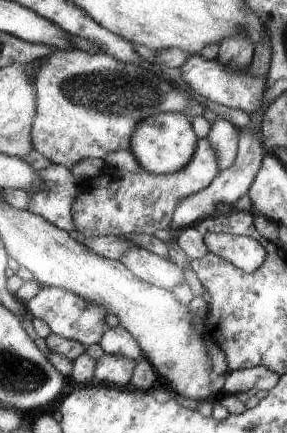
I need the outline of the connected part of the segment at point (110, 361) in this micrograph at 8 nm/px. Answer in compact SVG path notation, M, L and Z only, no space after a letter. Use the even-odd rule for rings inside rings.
M104 353L96 360L94 382L106 386L126 386L130 383L136 365L140 362L120 355Z

